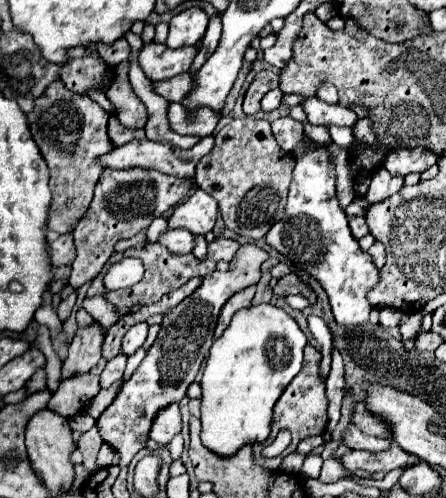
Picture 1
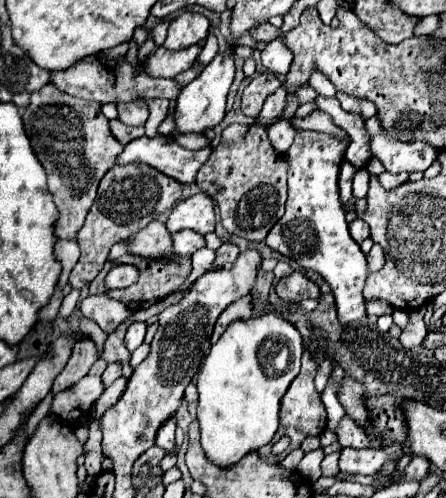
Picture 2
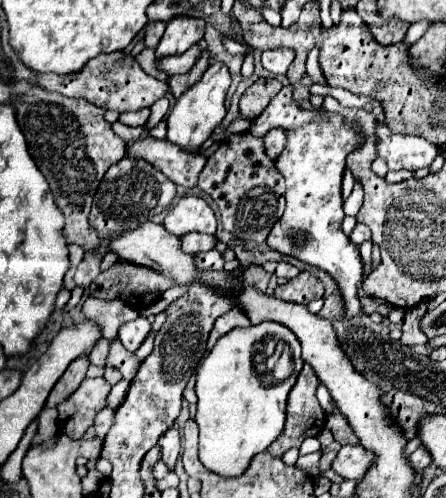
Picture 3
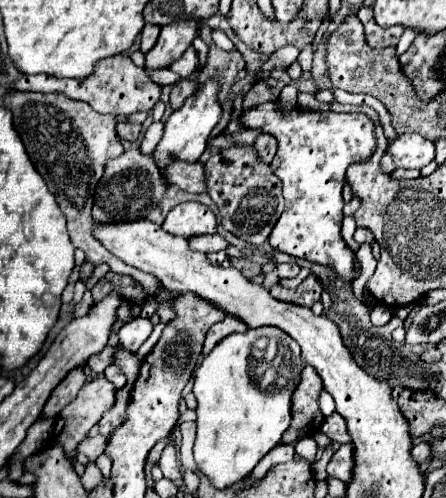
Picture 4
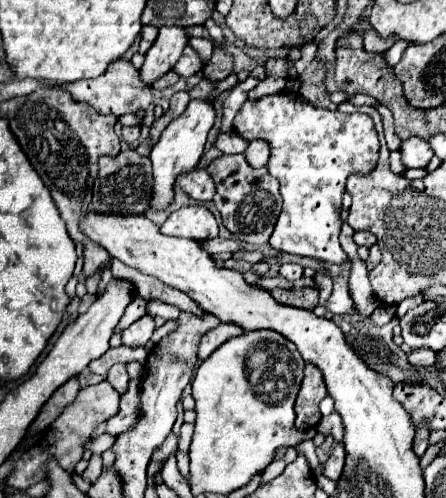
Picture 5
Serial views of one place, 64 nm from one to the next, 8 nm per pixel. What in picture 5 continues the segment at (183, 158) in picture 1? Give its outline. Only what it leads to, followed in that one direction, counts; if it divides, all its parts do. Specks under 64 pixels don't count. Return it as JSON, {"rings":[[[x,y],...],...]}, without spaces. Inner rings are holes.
{"rings":[[[194,170],[188,172],[184,176],[180,176],[178,186],[196,202],[208,202],[214,198],[216,188],[214,188],[214,180],[210,178],[210,174],[206,170]]]}

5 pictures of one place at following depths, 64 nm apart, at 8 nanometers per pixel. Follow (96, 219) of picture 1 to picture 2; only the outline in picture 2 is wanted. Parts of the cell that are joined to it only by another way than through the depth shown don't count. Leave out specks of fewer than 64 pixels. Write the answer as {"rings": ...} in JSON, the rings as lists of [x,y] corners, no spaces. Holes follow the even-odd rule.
{"rings":[[[130,162],[124,166],[122,164],[112,166],[100,180],[98,196],[76,240],[80,244],[82,256],[70,274],[72,288],[84,288],[86,284],[90,284],[102,270],[104,260],[116,242],[136,234],[140,228],[146,228],[146,224],[152,222],[152,216],[170,210],[180,200],[180,196],[182,196],[182,184],[164,176],[162,172],[154,170],[148,164]]]}

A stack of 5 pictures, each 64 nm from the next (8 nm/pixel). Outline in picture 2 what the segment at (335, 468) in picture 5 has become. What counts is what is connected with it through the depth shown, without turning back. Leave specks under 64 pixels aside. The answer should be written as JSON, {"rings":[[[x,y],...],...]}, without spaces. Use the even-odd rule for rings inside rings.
{"rings":[[[392,444],[388,448],[342,448],[338,468],[344,474],[376,474],[388,460],[402,458],[402,446]]]}

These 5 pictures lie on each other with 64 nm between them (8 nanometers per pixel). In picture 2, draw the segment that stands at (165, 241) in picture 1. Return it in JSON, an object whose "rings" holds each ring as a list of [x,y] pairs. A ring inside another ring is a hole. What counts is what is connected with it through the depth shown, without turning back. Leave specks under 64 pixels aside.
{"rings":[[[184,230],[184,232],[176,232],[174,234],[174,250],[180,256],[192,256],[196,250],[206,246],[206,238],[198,232],[192,230]]]}

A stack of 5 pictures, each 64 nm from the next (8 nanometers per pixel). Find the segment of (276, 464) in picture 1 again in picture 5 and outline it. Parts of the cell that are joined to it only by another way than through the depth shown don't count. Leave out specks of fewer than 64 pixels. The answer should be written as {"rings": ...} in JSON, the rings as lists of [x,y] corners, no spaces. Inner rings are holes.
{"rings":[[[306,364],[304,370],[304,380],[298,392],[298,400],[296,400],[296,426],[302,430],[314,428],[322,414],[318,410],[318,404],[328,396],[326,392],[326,384],[322,378],[322,372],[314,366],[314,364]]]}

